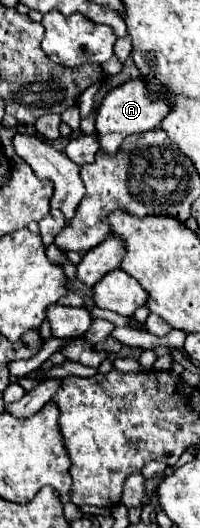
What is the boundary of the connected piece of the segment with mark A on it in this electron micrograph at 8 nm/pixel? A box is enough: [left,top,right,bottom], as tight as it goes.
[96,79,172,153]

